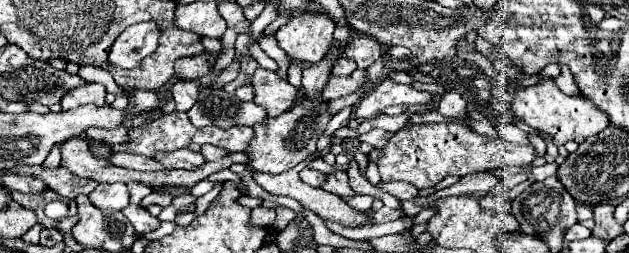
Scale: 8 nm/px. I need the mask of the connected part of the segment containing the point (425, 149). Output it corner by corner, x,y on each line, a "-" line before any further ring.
444,122
422,124
398,130
386,148
378,152
378,172
382,182
404,180
416,188
432,188
446,176
466,176
472,172
493,172
506,166
526,166
536,158
534,146
510,144
510,152
502,148
502,140
476,134
468,126

